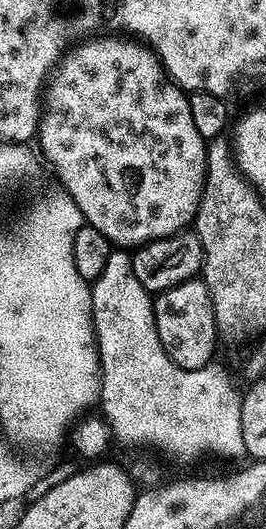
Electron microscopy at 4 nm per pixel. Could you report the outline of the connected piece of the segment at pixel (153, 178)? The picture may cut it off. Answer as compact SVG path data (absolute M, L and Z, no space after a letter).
M97 37L94 41L89 40L82 40L80 43L66 48L60 54L56 64L52 66L51 72L44 82L35 141L41 144L41 153L45 156L46 163L53 168L53 173L57 176L58 183L61 184L58 186L79 207L84 224L95 227L95 231L103 231L105 238L114 246L140 247L157 237L169 237L173 233L188 230L194 224L197 207L201 202L205 186L207 139L203 135L199 135L195 123L191 120L191 107L186 90L169 80L169 75L161 65L161 60L157 58L157 54L149 48L148 44L137 39L128 41L125 37Z

